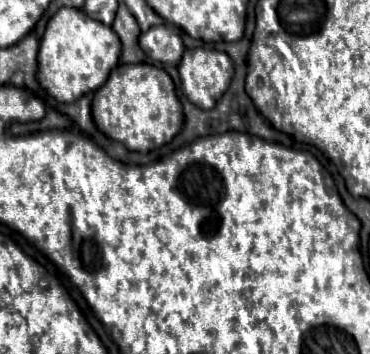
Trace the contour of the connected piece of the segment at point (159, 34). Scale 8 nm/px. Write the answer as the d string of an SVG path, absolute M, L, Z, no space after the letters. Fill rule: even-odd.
M153 26L139 36L139 46L143 52L163 64L179 64L179 56L183 56L183 42L177 32L169 26Z

